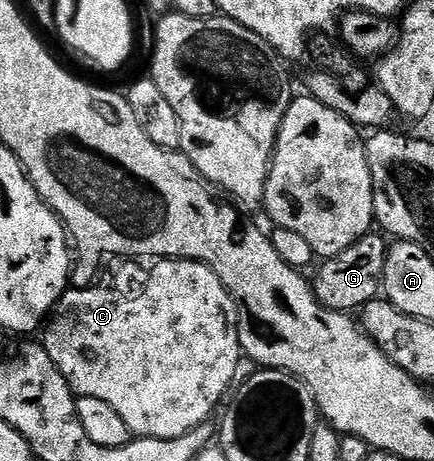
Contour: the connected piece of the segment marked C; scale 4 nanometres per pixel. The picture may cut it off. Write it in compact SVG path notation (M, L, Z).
M157 259L150 264L153 265L150 269L144 269L141 266L144 264L141 263L121 263L118 265L121 266L106 281L98 280L87 289L70 287L65 290L61 301L57 304L56 316L48 322L48 325L50 324L49 330L47 330L48 325L44 330L46 333L43 344L47 355L51 355L51 363L55 363L55 367L59 367L63 379L67 379L67 383L77 397L103 399L103 403L107 403L107 407L111 407L119 414L119 419L123 419L123 423L127 423L130 434L137 437L154 437L155 439L175 439L179 435L187 435L187 431L204 425L210 420L209 416L212 415L213 408L221 400L223 400L222 402L226 400L227 394L234 388L235 382L238 380L237 368L240 367L241 361L243 362L242 330L237 329L239 306L223 287L219 275L215 275L215 271L211 271L206 265L198 261Z

